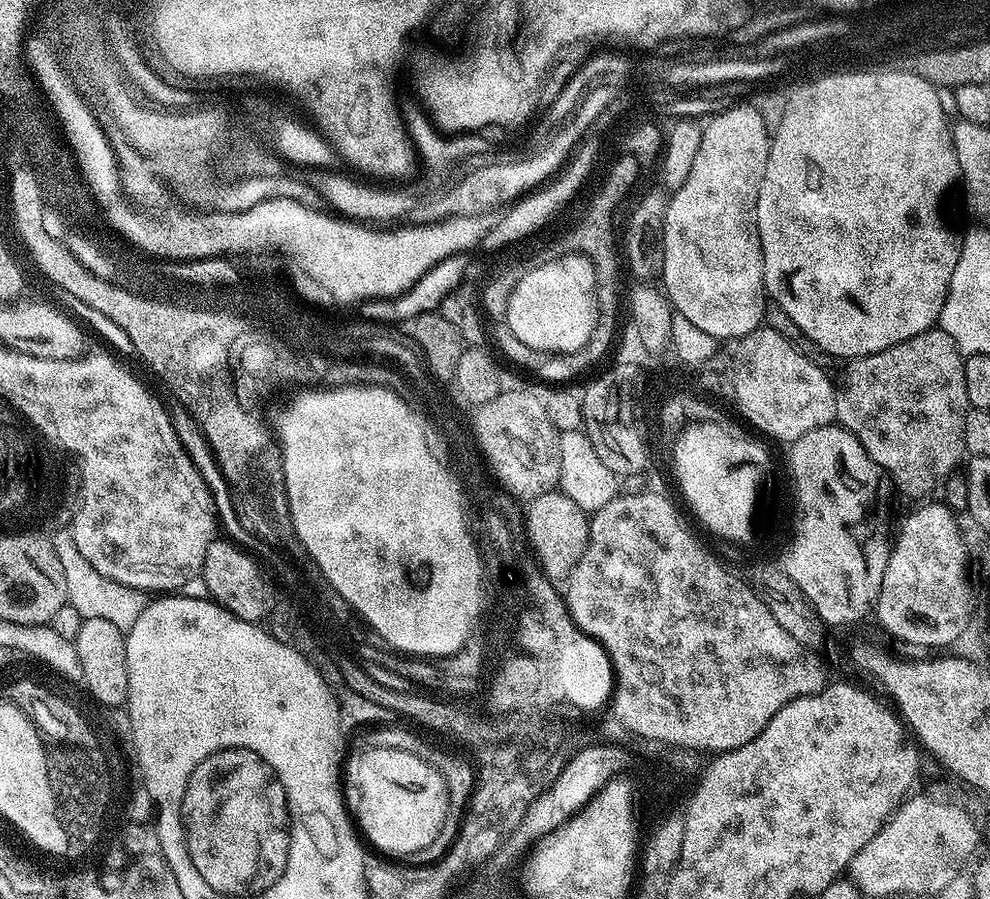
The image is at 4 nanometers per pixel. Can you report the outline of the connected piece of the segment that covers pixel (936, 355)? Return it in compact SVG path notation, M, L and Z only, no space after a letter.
M938 326L927 328L906 342L898 342L878 354L858 356L847 365L844 381L836 388L836 420L862 442L866 454L878 462L893 485L908 496L924 496L941 487L965 459L964 423L970 407L966 398L966 357L958 350L954 338Z

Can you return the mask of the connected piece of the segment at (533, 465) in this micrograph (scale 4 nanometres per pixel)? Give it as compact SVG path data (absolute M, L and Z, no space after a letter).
M527 387L502 390L498 398L490 398L490 402L475 405L470 420L470 428L474 433L475 443L490 469L491 475L499 481L505 492L527 502L538 494L546 494L553 491L560 483L560 437L556 428L550 422L546 414L546 406L543 399L529 394Z

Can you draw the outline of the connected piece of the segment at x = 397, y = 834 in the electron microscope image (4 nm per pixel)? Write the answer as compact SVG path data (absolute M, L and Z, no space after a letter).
M373 746L367 749L359 758L349 755L342 772L352 774L352 780L358 782L342 784L346 807L354 817L355 827L365 841L368 839L377 848L377 853L406 858L421 852L438 838L438 830L442 830L442 822L446 822L448 791L442 774L434 766L403 750Z

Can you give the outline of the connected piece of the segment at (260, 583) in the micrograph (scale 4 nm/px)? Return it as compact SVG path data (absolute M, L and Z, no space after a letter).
M217 538L210 542L206 550L202 575L208 587L209 597L230 614L234 614L240 620L264 622L267 621L274 605L274 597L272 598L272 592L268 589L256 562L258 563L257 557L245 551L239 543L228 538Z

